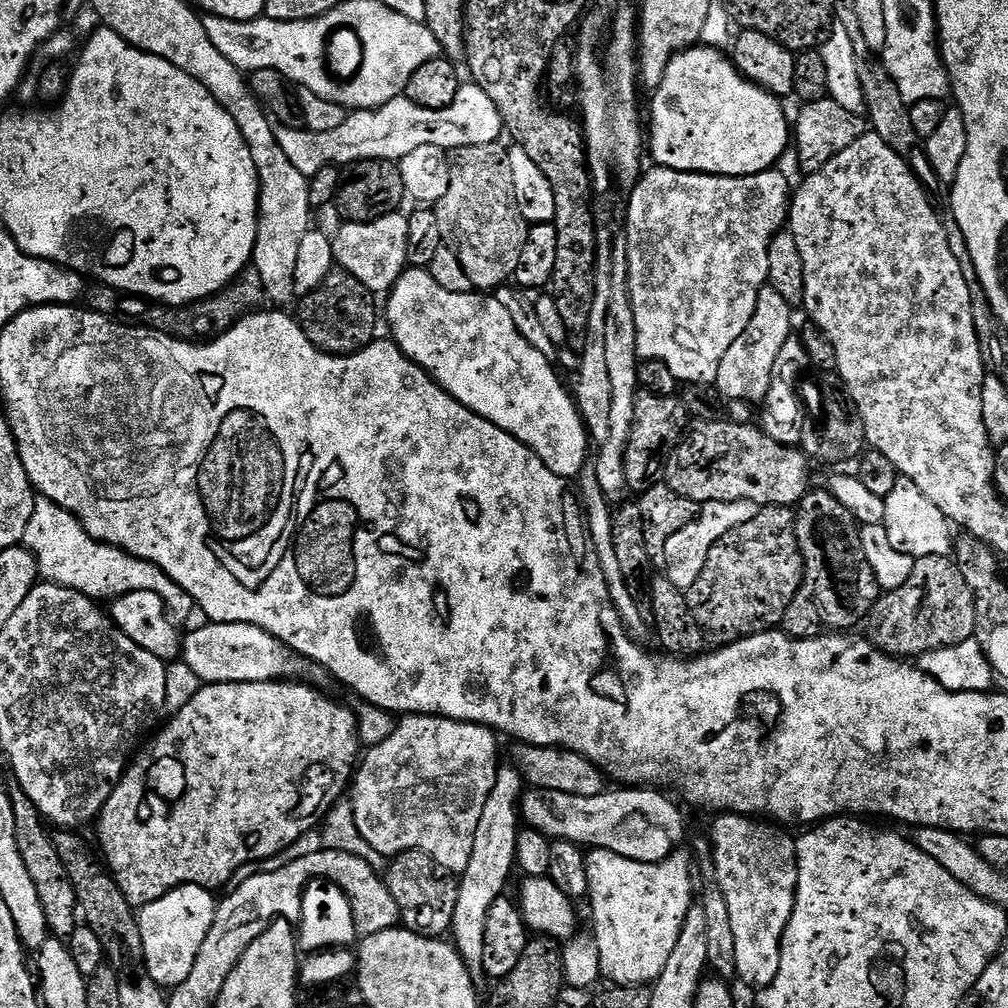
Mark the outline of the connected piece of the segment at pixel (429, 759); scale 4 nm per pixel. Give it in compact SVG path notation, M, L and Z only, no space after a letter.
M408 714L395 725L386 742L375 744L363 753L350 785L350 799L358 834L385 858L404 852L425 852L449 874L462 874L474 850L482 809L496 781L497 733L485 724L468 724L445 716Z

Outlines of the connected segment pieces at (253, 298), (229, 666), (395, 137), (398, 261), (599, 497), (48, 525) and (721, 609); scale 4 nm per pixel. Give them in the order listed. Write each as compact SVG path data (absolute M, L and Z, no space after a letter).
M255 266L249 267L240 273L227 288L216 292L213 296L207 296L193 304L184 304L180 308L169 308L162 304L149 302L139 296L129 296L119 292L117 288L96 286L92 292L91 311L99 316L107 316L117 324L151 330L157 334L163 334L175 340L187 340L190 344L202 344L211 342L217 336L223 336L231 330L239 320L246 316L259 312L265 307L264 283L262 274L258 274Z
M204 622L201 628L185 635L182 640L182 663L194 670L204 684L249 684L250 682L275 682L277 680L295 681L299 678L303 683L321 686L329 683L327 670L313 660L306 660L293 648L288 648L281 640L274 638L266 630L249 624L214 624Z
M461 83L458 94L450 106L442 110L426 110L407 98L386 102L381 108L353 111L335 130L310 132L304 128L276 128L278 146L286 158L303 176L313 177L318 170L333 166L357 164L360 160L391 160L398 162L422 146L438 146L455 150L466 146L486 146L501 139L504 123L490 98L475 84Z
M400 212L384 215L370 223L347 221L333 235L332 249L336 264L345 272L358 278L373 294L386 294L406 270L406 236L409 234L408 216Z
M589 462L585 464L578 477L580 483L580 492L578 491L578 503L582 509L582 515L586 521L586 535L592 545L592 549L596 552L596 557L600 563L602 574L606 578L606 586L608 593L612 599L614 610L618 610L620 621L627 628L629 636L633 640L643 641L643 636L650 632L649 621L642 618L642 614L638 610L638 602L634 602L634 594L630 594L630 586L628 579L622 574L622 570L618 563L618 557L614 551L614 526L612 525L613 509L608 508L610 504L609 497L604 495L602 486L598 486L598 474L596 473L595 463Z
M43 498L37 499L34 514L30 514L30 522L26 526L26 534L22 541L36 558L40 567L40 576L47 583L62 588L72 588L93 598L108 596L115 598L124 596L127 592L150 590L150 594L158 594L164 607L173 621L188 620L194 613L194 605L190 594L182 590L158 566L140 560L109 544L99 544L93 536L76 521L66 509Z
M761 507L750 522L742 522L730 534L726 534L710 550L698 582L686 589L690 618L698 622L707 643L712 646L736 644L747 636L775 629L783 621L792 599L798 594L800 583L804 581L804 559L800 544L796 540L796 514L791 507Z

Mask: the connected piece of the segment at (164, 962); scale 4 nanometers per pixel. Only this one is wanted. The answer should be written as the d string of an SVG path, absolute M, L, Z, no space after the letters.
M183 884L168 892L162 898L144 905L139 909L138 917L141 926L145 968L147 979L156 983L161 990L176 988L186 978L190 978L190 970L194 970L194 962L198 958L198 950L210 934L215 920L217 897L209 889L197 884Z

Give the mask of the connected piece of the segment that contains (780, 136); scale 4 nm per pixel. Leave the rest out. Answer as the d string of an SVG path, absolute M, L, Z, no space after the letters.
M693 46L680 52L666 66L666 74L662 74L662 82L651 93L652 96L652 132L650 128L650 156L657 165L669 168L675 172L701 172L707 176L753 176L759 172L767 172L779 165L780 157L790 148L790 116L784 113L781 97L770 94L764 88L760 88L754 82L744 78L737 70L727 55L724 56L716 48L704 48L705 46Z

